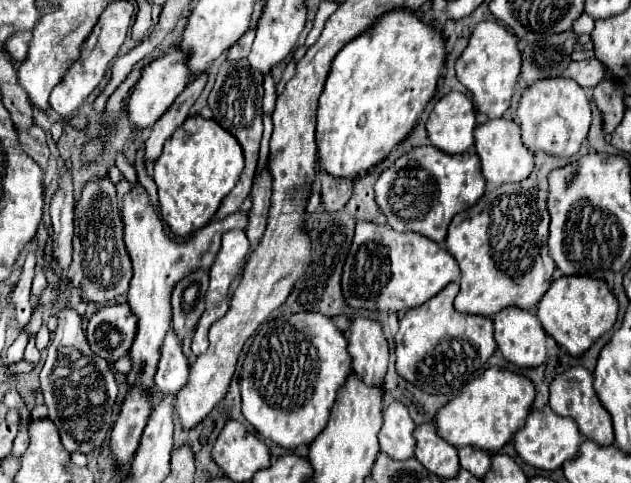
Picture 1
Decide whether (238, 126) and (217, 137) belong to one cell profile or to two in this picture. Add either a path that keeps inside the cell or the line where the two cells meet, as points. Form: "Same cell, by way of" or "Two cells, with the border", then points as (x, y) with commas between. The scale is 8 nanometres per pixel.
Two cells, with the border (212, 119), (217, 124), (220, 124), (221, 128), (224, 128), (237, 138), (244, 154), (243, 173), (238, 179), (235, 188), (231, 190)

